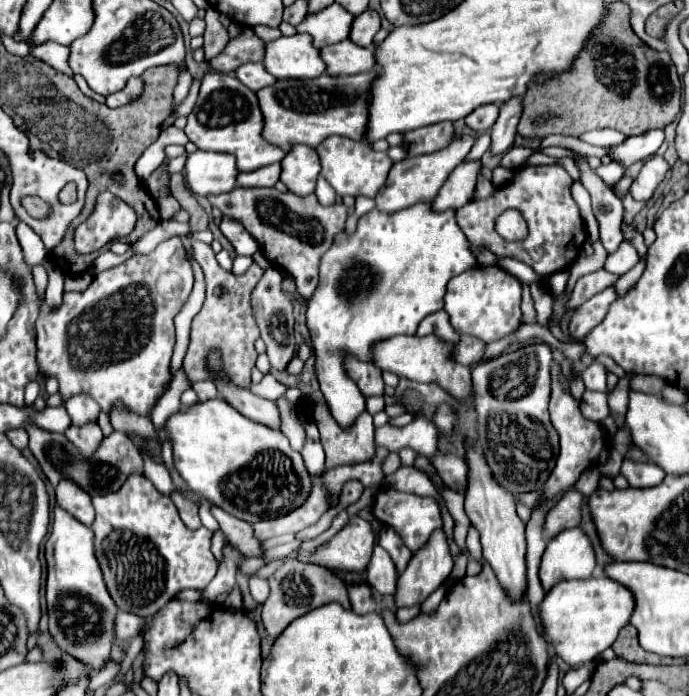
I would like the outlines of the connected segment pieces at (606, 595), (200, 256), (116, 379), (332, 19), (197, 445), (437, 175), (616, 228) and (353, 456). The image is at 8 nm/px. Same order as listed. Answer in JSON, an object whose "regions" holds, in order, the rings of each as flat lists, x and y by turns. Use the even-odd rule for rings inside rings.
{"regions":[[[606,575,582,581,562,581,554,585,538,605,546,643,564,663,572,667,594,661,604,649,612,647,620,629,630,621,632,609,632,593]],[[194,241,194,259,202,267,204,277,206,277,206,299,202,309,192,321,192,333,190,333,190,345,182,363,182,369,188,377,190,383,196,383,200,379,210,379,210,373,206,371,206,355,214,348,220,348,223,360,224,371,229,377,241,387,250,387,250,373,256,363,256,349,254,343,260,337,258,325,252,319,252,309,250,309,250,293,254,285,262,277,262,269,258,265,250,265,250,269,244,275,234,275,224,271,210,245]],[[170,237,168,241,162,241,162,243,160,243,154,251,150,251,148,255,132,257,132,259,128,259,126,263,122,263,122,265,118,265,118,267,112,267,112,269,102,271,102,275,96,275,94,281,90,283,90,287,88,287,84,293,64,293,64,303,60,305,60,309,56,309,56,311,52,311,52,313,48,313,48,315,44,315,44,317,40,317,40,319,36,321,36,345,38,345,38,365,40,365,40,373,46,375,46,377,56,377,56,379,58,379,58,383,60,383,60,393,62,393,64,401,70,399,70,397,76,395,76,393,86,393,86,395,90,395,90,397,100,405,102,411,110,413,112,403,114,403,116,399,122,399,122,401,126,403,126,407,132,409,134,413,138,413,138,415,148,415,148,413,154,409,156,401,160,399,160,395,162,395,162,391,164,391,164,385,170,381,170,357,172,357,172,349,174,349,174,315,176,315,176,313,182,309,182,305,186,303,186,299,188,299,190,291,192,291,192,285,194,285,192,267,190,267,188,261,184,259,184,247,182,247,182,241,180,241,178,237],[106,329,110,329,114,337,116,337,116,335,122,335,122,337,124,337,124,345,112,349,114,361,106,359,106,357,108,357,108,351,106,351]],[[332,3,316,15,308,15,296,29,298,33,308,33,314,37,316,47,326,47,348,39,354,15,350,15,340,3]],[[216,397,174,413,166,421,164,433,172,439,174,467,184,477,188,487,202,493,212,505,218,505,242,521,256,523,260,519,276,519,276,515,286,515,288,511,302,507,304,499,308,499,310,473,302,461,302,455,290,447,286,435,278,429,246,419,224,399]],[[462,135,460,139,452,141,448,147,444,147,444,149,432,153,432,155,418,155,418,157,410,157,410,159,404,159,400,163,394,163,394,167,388,173,384,187,376,195,376,207,380,211,392,213,392,211,400,211,404,207,416,205,416,203,432,201,436,197,438,189,442,187,442,183,454,171,454,167,460,165,460,161,468,155,474,141,476,139,472,135]],[[578,161,578,167,582,171,582,185,590,191,592,197,592,209,600,223,600,241,608,253,614,253,618,245,622,243,622,201,614,195,610,187,604,185,600,177,594,175,594,171,588,167,588,163]],[[316,403,312,413,316,417,320,443,326,453,326,469,336,465,362,463,374,457,376,445,374,445,374,425,370,413,364,411,348,431,338,427,338,423,332,419,324,403]]]}

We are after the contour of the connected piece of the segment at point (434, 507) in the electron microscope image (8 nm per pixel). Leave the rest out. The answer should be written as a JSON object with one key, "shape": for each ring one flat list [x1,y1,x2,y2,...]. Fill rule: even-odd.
{"shape":[[382,487,376,493,374,505,372,505,372,513,378,521,390,525,402,539,402,543,416,553,418,547,424,547,430,539,430,535,436,529,442,529,442,513,440,513,440,503,434,497,420,497,414,493,402,493,396,489,386,489]]}

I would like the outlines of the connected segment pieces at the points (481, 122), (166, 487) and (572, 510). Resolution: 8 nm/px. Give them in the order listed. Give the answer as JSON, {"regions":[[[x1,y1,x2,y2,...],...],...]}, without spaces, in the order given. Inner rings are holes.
{"regions":[[[484,105,484,107,478,107,478,109,472,111,464,121,466,121,466,125,468,125,474,133,482,135,482,133,490,131,492,125,496,123,496,119,498,119,498,109,500,109,498,105]],[[142,455,142,459,144,459,144,475,158,487,158,491,162,491,164,495,170,495,172,491,180,491,180,489,172,483,170,473,168,473,168,469,166,469,164,465,148,459,146,455]],[[568,491,546,515,544,531,548,537,558,535,564,529,580,525,580,505,586,497,580,491]]]}

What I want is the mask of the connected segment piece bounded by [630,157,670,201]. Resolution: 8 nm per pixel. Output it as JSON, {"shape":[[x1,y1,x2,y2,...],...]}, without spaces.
{"shape":[[650,157,630,187,632,197,640,199,640,201,648,201,652,197,652,193,656,191,656,187,660,185,660,181,664,179,668,169,670,169,670,165,666,163,664,157]]}

